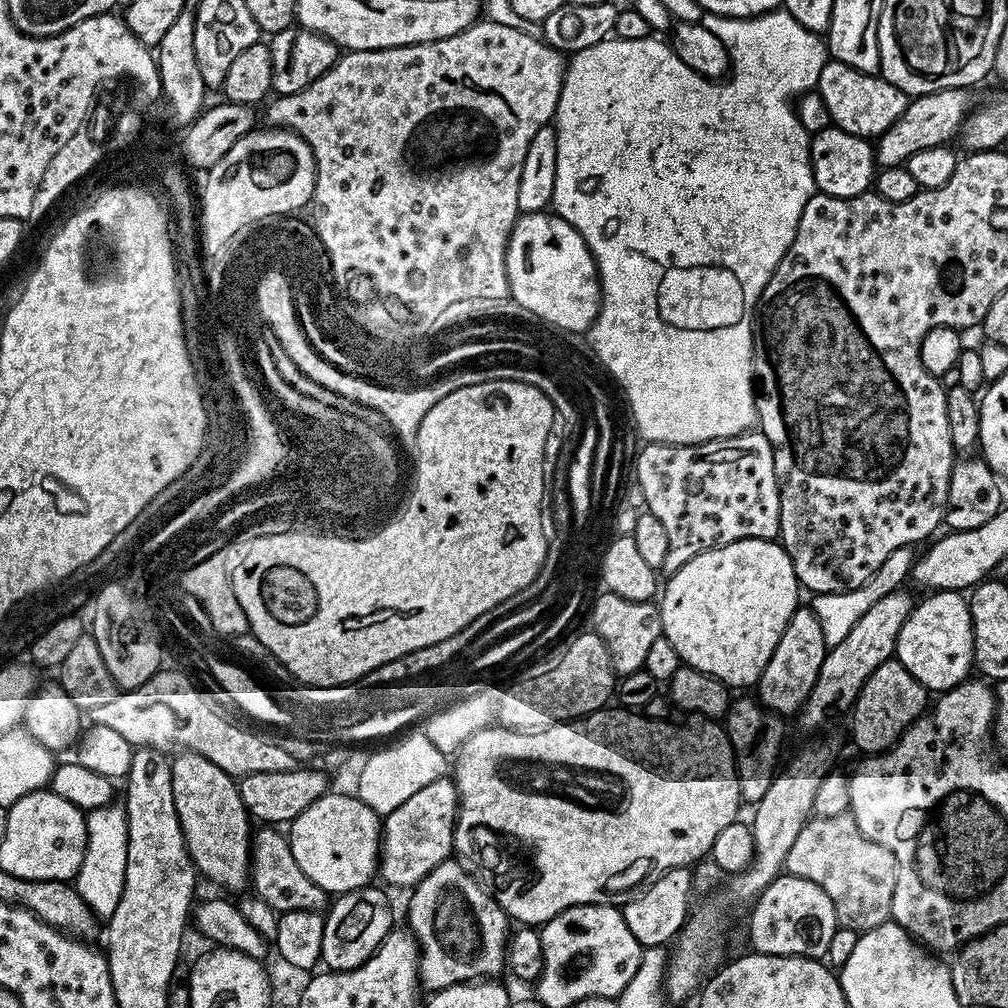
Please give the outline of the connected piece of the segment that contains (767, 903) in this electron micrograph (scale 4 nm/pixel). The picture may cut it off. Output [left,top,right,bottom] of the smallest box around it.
[748,874,838,957]

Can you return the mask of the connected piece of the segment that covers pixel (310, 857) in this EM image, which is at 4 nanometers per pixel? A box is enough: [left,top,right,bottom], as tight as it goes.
[288,792,382,894]

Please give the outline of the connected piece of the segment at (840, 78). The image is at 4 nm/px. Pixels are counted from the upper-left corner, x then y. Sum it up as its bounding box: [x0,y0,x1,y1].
[815,59,910,138]

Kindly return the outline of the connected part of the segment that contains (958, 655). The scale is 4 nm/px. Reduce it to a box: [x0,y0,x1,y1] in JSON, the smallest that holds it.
[895,592,974,694]

